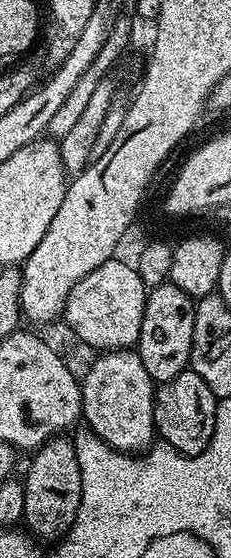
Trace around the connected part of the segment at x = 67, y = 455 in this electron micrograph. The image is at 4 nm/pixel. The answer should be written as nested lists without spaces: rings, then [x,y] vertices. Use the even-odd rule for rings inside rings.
[[[65,434],[50,436],[49,441],[36,449],[32,456],[29,473],[23,476],[25,486],[23,524],[34,537],[42,541],[49,540],[45,542],[56,542],[69,531],[79,514],[79,502],[83,494],[83,474],[79,470],[79,458],[72,439]]]

